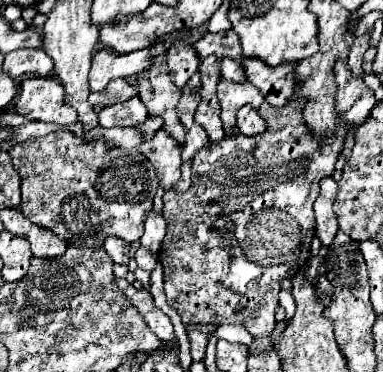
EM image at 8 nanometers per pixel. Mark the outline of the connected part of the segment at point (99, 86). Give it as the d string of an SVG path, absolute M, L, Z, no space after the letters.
M100 49L92 57L92 67L88 75L90 91L102 91L112 79L124 75L140 75L154 65L154 55L150 49L138 49L132 53L112 53L112 49Z

